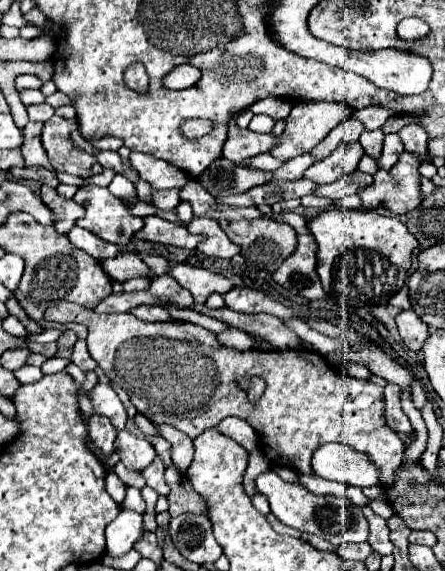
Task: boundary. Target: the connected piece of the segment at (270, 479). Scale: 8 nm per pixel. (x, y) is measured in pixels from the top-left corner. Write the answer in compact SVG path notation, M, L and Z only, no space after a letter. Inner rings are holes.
M267 470L257 476L257 490L269 498L271 512L287 526L293 526L301 532L317 534L327 542L341 546L345 542L367 542L369 538L369 522L363 516L361 508L353 506L349 498L341 496L315 496L301 484L289 484L281 480L273 470ZM357 516L357 518L355 518Z

